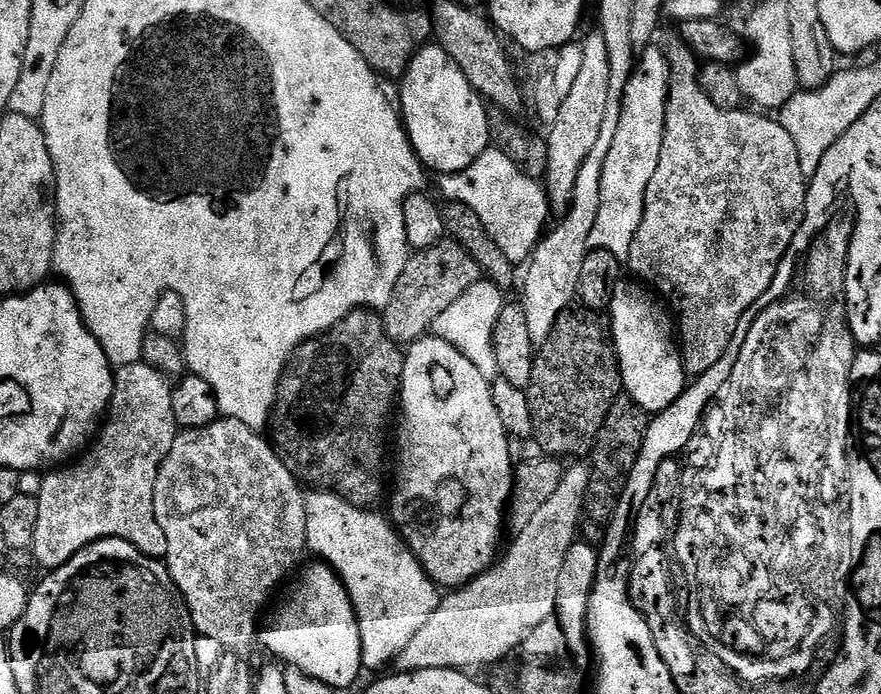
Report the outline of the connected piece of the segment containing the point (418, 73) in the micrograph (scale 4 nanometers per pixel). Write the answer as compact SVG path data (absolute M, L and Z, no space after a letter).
M421 48L408 63L399 84L398 111L412 151L425 169L432 171L433 168L443 174L465 172L490 147L492 139L486 102L477 95L444 48Z

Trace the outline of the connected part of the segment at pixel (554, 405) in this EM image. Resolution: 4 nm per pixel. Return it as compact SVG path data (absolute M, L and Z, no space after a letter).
M569 306L562 314L558 314L558 322L554 322L550 338L539 345L538 362L533 363L536 370L535 385L528 399L532 401L532 414L535 417L536 432L539 433L536 443L549 457L584 458L591 450L596 435L603 430L604 423L609 423L616 399L622 396L624 379L620 377L620 359L616 357L616 345L612 343L612 329L609 321L600 316L603 315L591 308Z

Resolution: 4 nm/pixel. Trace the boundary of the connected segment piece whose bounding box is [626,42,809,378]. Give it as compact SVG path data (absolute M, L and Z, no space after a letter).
M679 43L667 45L666 48L670 75L668 77L668 105L666 106L666 122L662 138L662 154L659 158L658 170L654 170L654 178L650 178L650 186L646 186L642 222L638 226L638 234L634 234L634 242L628 251L626 268L627 271L629 268L637 276L633 276L637 281L643 282L649 289L655 290L666 301L667 307L678 325L678 347L681 356L684 357L685 373L689 377L695 378L706 374L706 370L710 370L714 366L714 362L718 362L718 358L722 358L722 354L726 354L730 342L737 339L746 317L761 303L766 290L770 290L770 282L774 282L778 266L791 250L794 234L798 234L798 226L804 220L804 211L808 209L806 194L808 193L809 177L802 174L802 162L798 162L798 146L794 146L794 138L790 138L790 134L781 126L779 119L768 114L761 114L756 110L751 110L752 112L746 112L747 110L728 111L716 106L703 92L700 85L700 73L698 63L696 64L697 53L687 43Z

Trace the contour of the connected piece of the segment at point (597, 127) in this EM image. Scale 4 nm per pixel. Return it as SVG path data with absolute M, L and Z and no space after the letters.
M596 34L588 41L583 41L584 57L582 70L574 86L570 86L570 94L562 97L558 110L558 122L550 125L547 133L548 142L548 175L546 191L551 211L557 214L567 212L572 195L574 182L578 182L578 170L582 170L582 162L586 162L586 154L598 142L602 128L602 118L606 114L608 101L608 83L610 82L610 54L603 35Z

